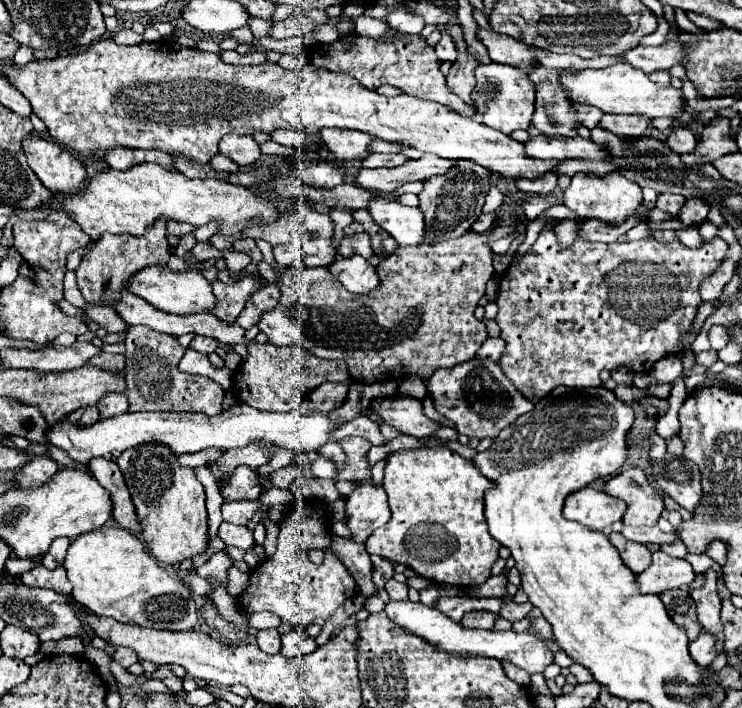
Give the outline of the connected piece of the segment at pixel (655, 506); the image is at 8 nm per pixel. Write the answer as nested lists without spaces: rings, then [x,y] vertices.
[[[630,466],[612,476],[602,490],[628,504],[622,516],[626,526],[654,526],[664,510],[660,494],[652,488],[646,472],[640,466]]]

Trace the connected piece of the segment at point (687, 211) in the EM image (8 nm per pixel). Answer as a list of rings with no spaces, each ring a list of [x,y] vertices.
[[[690,198],[690,200],[686,200],[686,206],[680,210],[678,218],[680,218],[684,224],[700,224],[700,222],[706,220],[708,210],[710,210],[710,206],[708,206],[704,200],[700,200],[700,198]]]

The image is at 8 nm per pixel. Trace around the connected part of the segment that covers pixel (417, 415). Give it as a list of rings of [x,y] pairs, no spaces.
[[[394,396],[394,398],[378,398],[372,402],[372,408],[396,430],[404,434],[412,434],[416,438],[432,436],[438,428],[442,428],[440,422],[430,420],[424,414],[422,402],[410,396]]]

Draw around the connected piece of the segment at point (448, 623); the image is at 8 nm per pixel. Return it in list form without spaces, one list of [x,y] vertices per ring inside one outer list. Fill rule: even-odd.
[[[388,600],[384,604],[384,612],[386,616],[398,624],[402,630],[408,630],[414,636],[424,638],[426,642],[430,642],[432,646],[448,652],[448,654],[456,654],[456,656],[490,656],[490,658],[500,658],[500,660],[510,660],[512,664],[524,668],[528,674],[542,674],[544,668],[554,660],[552,652],[546,648],[546,644],[530,634],[530,632],[498,632],[498,630],[474,630],[474,628],[466,628],[454,620],[450,620],[446,614],[442,614],[436,608],[424,606],[422,602],[410,602],[410,600]]]

